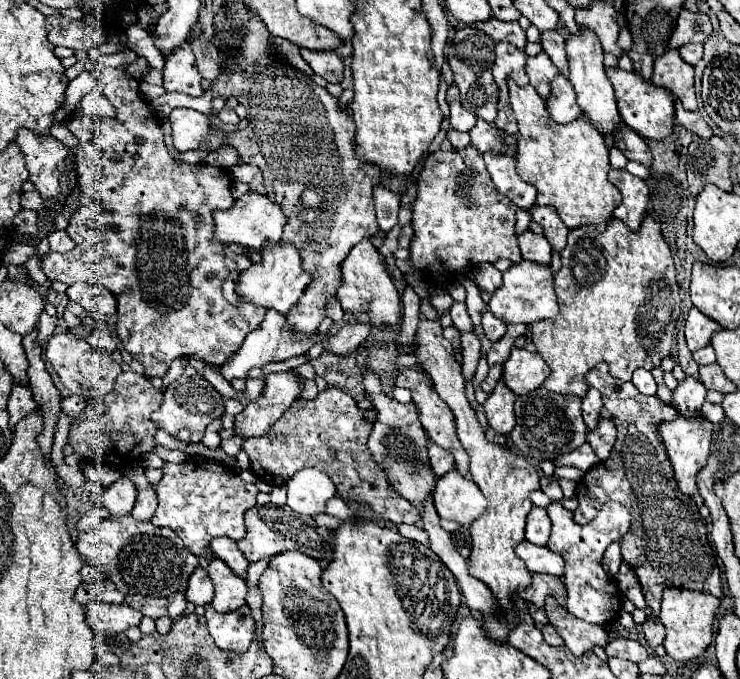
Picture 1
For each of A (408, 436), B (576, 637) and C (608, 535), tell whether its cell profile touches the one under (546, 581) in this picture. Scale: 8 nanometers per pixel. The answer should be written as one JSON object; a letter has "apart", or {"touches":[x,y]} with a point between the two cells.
{"A":"apart","B":{"touches":[556,600]},"C":{"touches":[565,589]}}

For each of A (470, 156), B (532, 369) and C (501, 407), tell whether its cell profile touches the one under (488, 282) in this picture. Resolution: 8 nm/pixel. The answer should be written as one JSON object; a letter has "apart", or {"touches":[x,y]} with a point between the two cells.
{"A":{"touches":[482,262]},"B":"apart","C":"apart"}

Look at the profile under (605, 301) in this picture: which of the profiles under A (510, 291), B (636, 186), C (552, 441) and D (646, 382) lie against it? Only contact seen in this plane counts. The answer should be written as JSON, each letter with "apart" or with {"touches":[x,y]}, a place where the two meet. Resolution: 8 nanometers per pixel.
{"A":{"touches":[557,303]},"B":{"touches":[627,225]},"C":{"touches":[560,392]},"D":{"touches":[637,368]}}

